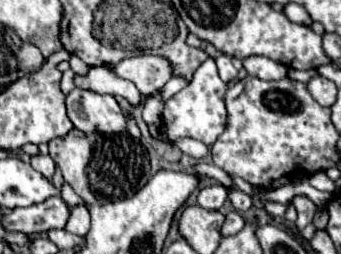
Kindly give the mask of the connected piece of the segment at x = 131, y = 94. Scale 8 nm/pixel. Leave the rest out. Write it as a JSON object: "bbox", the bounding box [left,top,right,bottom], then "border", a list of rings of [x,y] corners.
{"bbox":[74,65,140,107],"border":[[[108,65],[104,67],[90,67],[86,75],[74,75],[74,87],[94,91],[94,93],[106,93],[114,97],[124,97],[134,107],[140,103],[140,93],[132,81],[126,81],[118,77]]]}

